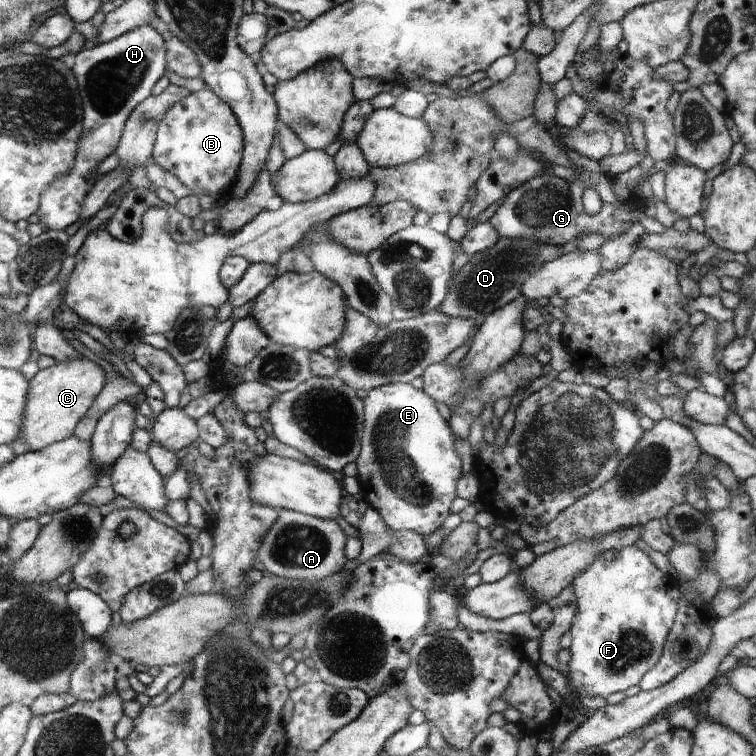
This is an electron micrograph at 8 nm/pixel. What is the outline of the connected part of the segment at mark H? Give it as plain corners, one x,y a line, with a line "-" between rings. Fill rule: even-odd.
142,25
134,28
130,32
124,33
121,37
108,41
107,43
98,43
82,47
74,58
74,65
71,70
78,79
81,105
83,108
83,127
79,138
79,152
75,154
72,170
67,176
60,177
54,182
40,200
39,210
37,211
38,223
46,229
55,231
72,231
83,223
81,220
81,211
87,194
93,189
93,184
98,176
97,166
107,156
115,152
132,110
136,108
143,100
151,95
154,84
162,78
167,70
167,60
165,59
166,49
165,40
150,25

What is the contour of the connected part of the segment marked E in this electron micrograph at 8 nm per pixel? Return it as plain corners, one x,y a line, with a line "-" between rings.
392,383
386,386
381,386
368,391
368,395
363,400
365,425
363,428
363,435
361,438
361,449
358,458
355,460
357,464
357,475
361,486
361,502
364,506
372,506
376,509
380,516
384,519
384,522
395,531
400,531
402,528
408,528
408,530
414,530
418,534
422,534
426,537
427,534
432,534
436,529
442,526
442,522
450,516
450,506
452,506
452,500
457,497
457,482
463,475
462,461
455,451
455,436
451,431
449,423
440,415
438,409
436,409
435,400
430,398
423,389
416,389
411,383

